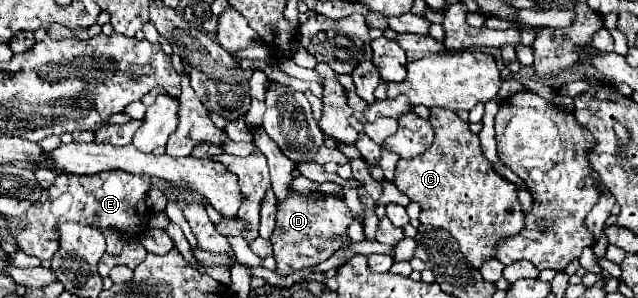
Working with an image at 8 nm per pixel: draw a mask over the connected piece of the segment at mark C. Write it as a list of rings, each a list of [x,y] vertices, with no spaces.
[[[432,108],[430,124],[434,128],[434,144],[416,158],[400,158],[394,184],[412,202],[422,206],[422,224],[448,230],[460,244],[460,252],[466,260],[474,268],[480,268],[484,260],[494,258],[494,246],[500,238],[516,236],[524,230],[518,186],[494,170],[492,162],[482,154],[478,134],[474,134],[470,124],[460,120],[456,112]]]

